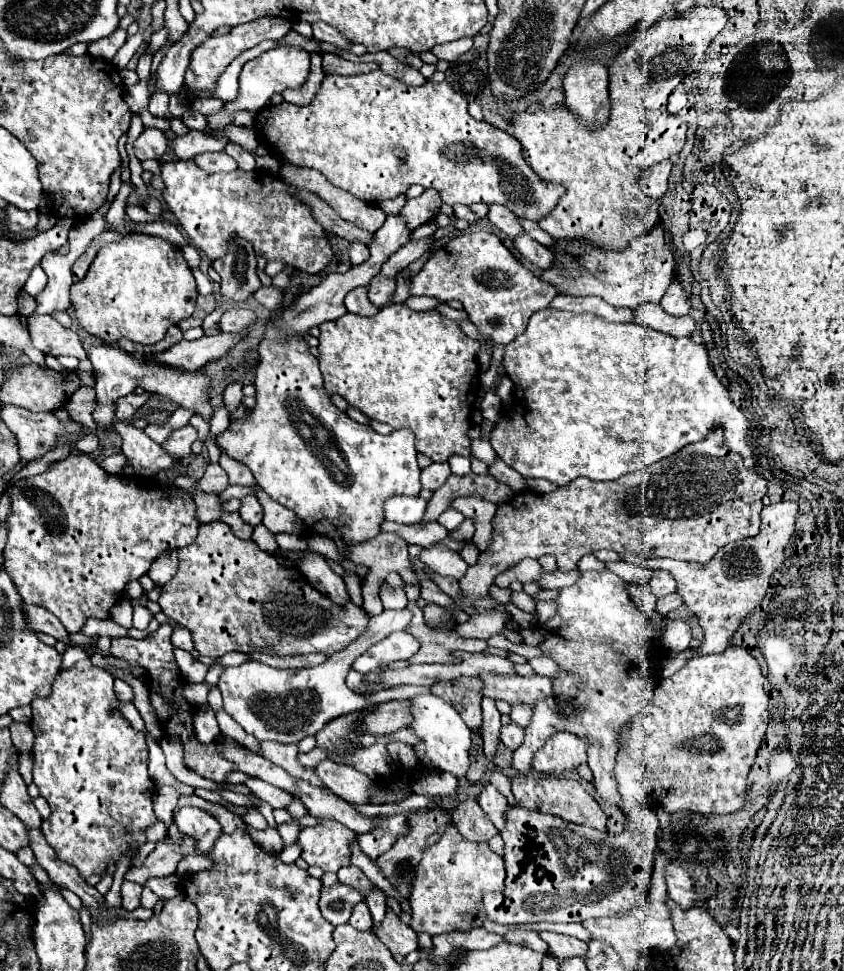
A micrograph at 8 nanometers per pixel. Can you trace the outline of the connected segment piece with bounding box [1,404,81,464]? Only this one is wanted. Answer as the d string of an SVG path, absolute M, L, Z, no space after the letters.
M1 404L1 420L17 434L21 442L21 462L27 464L43 456L61 436L79 434L81 424L69 420L59 422L53 412L31 412L21 406Z

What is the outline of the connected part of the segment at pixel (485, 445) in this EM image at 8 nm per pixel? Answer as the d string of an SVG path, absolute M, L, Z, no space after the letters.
M479 436L479 438L475 438L471 442L471 456L477 458L477 460L481 460L481 462L485 462L487 466L493 464L495 460L499 460L499 456L493 450L493 446L491 446L491 442L489 442L487 436Z

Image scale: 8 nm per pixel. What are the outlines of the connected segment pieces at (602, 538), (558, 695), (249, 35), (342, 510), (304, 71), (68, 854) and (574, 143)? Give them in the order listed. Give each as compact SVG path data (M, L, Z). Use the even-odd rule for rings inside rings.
M715 430L709 434L709 438L695 442L695 446L685 446L685 450L673 458L665 458L653 466L647 466L645 470L625 474L613 482L589 482L587 478L577 478L569 482L569 486L561 486L549 494L521 492L513 496L511 502L499 506L493 520L497 534L491 538L491 548L483 552L479 562L471 566L459 580L461 596L453 598L455 610L463 610L463 604L473 606L477 598L485 598L495 576L527 556L541 558L543 554L553 554L563 572L577 570L581 556L601 548L615 550L617 554L633 552L643 558L651 558L655 554L705 564L721 546L757 534L759 512L763 508L761 498L765 492L767 480L763 480L755 470L747 468L739 454L725 450L721 430Z
M611 570L581 572L573 586L559 592L555 604L557 614L537 624L537 632L543 636L537 648L543 656L553 658L561 672L551 678L553 694L535 702L533 718L525 728L525 742L513 754L513 766L519 772L527 772L533 752L545 744L545 738L557 732L571 732L589 744L587 764L593 770L593 784L599 796L621 808L623 802L613 780L619 730L643 710L659 684L657 662L665 654L661 638L671 620L663 616L661 628L655 628L649 616L633 602L625 580Z
M261 17L259 20L253 20L249 24L241 24L231 28L229 34L225 36L209 36L201 46L197 46L197 50L193 50L191 54L191 62L189 62L189 70L185 72L185 86L191 88L201 88L201 90L209 90L213 88L215 80L221 76L221 72L245 50L261 44L263 40L280 40L291 29L291 23L280 17Z
M283 304L277 314L269 320L267 330L259 342L261 362L257 366L257 404L249 422L231 424L223 434L217 436L219 444L225 452L249 466L257 484L279 504L293 510L307 526L309 532L325 534L335 540L339 552L345 556L345 550L351 544L365 542L379 534L381 518L381 502L393 494L419 496L419 466L417 466L417 450L415 450L415 434L407 428L393 430L391 434L377 434L371 426L359 424L351 420L345 412L341 412L329 398L323 386L323 374L319 370L319 360L309 352L303 334L285 334L277 328L277 320L281 314L291 308L291 304Z
M279 46L279 48L273 48L269 52L263 52L259 58L255 60L249 60L243 70L241 70L241 76L239 76L239 96L237 100L225 104L225 112L221 114L213 114L213 116L207 116L211 128L221 128L221 126L227 126L231 124L231 114L235 110L251 110L251 112L259 112L261 108L265 108L269 104L269 98L277 92L283 92L287 88L303 88L303 84L307 82L309 78L309 70L311 70L311 64L309 64L309 52L305 52L303 48L299 46Z
M89 660L77 662L73 668L63 670L57 674L55 682L53 682L53 690L47 698L35 698L31 702L33 708L33 720L31 720L31 730L35 732L35 746L33 746L33 782L37 784L41 796L49 802L51 806L51 816L47 820L43 820L41 830L43 836L47 838L47 842L53 846L53 850L57 850L59 858L65 858L65 862L77 866L79 874L83 878L89 878L91 874L105 874L105 868L109 866L109 862L117 862L123 854L127 852L137 852L137 848L141 844L145 844L145 838L141 838L141 828L149 826L149 822L153 822L155 814L153 814L153 792L155 792L155 784L151 782L149 774L147 774L147 746L145 746L145 736L143 732L137 732L119 712L119 702L113 694L113 676L107 670L101 670L97 666L93 666Z
M699 6L693 8L687 16L663 20L657 26L645 28L637 32L635 40L625 46L615 58L615 64L609 68L609 96L611 98L611 114L609 120L597 130L587 130L579 118L565 106L539 106L535 112L517 112L511 118L511 136L515 136L523 146L523 156L533 168L533 172L545 184L563 186L563 196L557 206L545 216L539 218L541 230L551 234L553 238L591 238L601 248L625 248L637 234L649 232L659 222L659 200L649 198L639 190L641 174L653 164L667 160L673 154L679 154L685 144L687 124L667 112L667 98L675 90L675 86L693 70L699 68L701 56L705 54L711 40L725 26L727 16L721 8L715 6ZM625 216L637 216L637 220L627 226L623 222Z

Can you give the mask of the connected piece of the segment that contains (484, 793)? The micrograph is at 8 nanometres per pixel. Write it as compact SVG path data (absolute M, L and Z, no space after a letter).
M485 784L481 788L479 794L479 806L483 808L483 812L491 818L491 822L501 830L501 826L505 824L505 810L507 810L507 798L491 784Z

